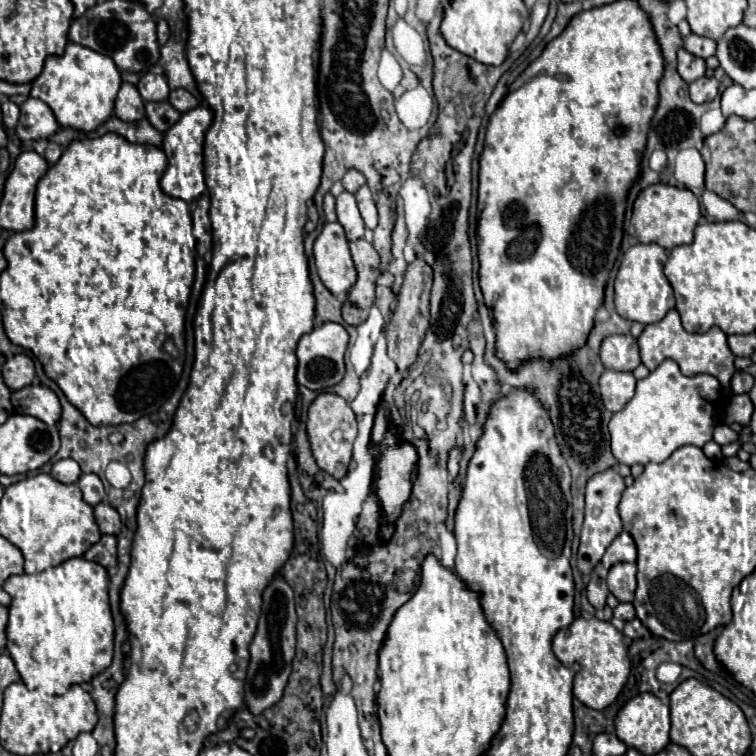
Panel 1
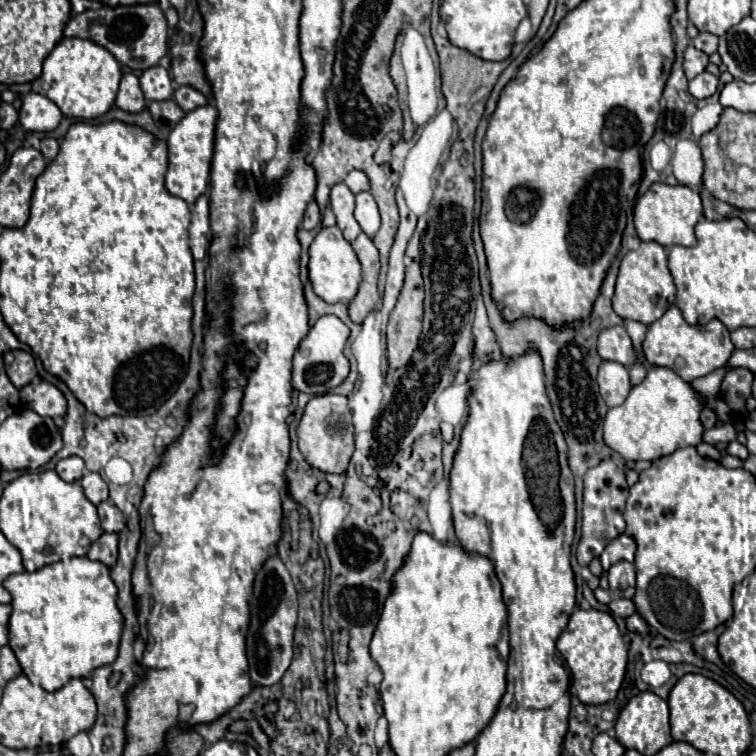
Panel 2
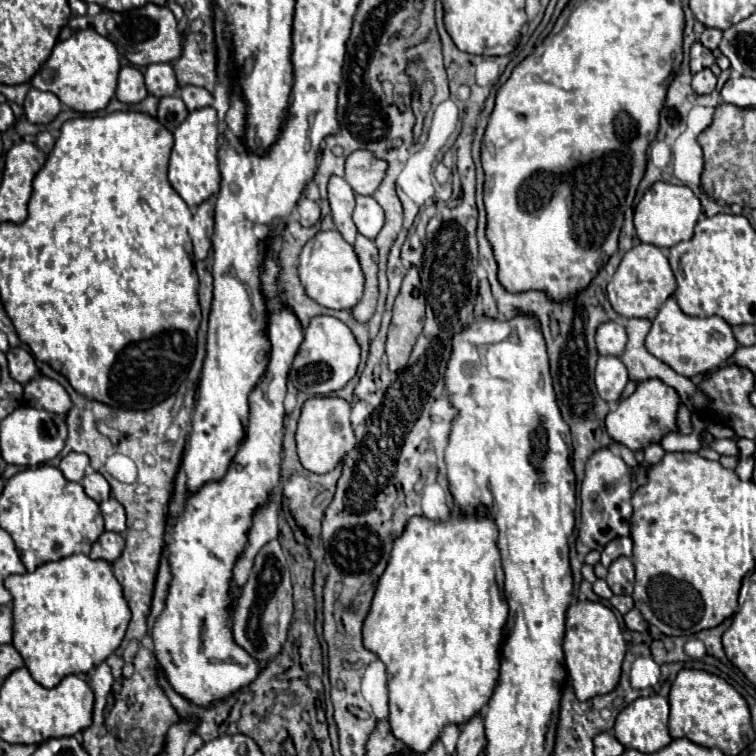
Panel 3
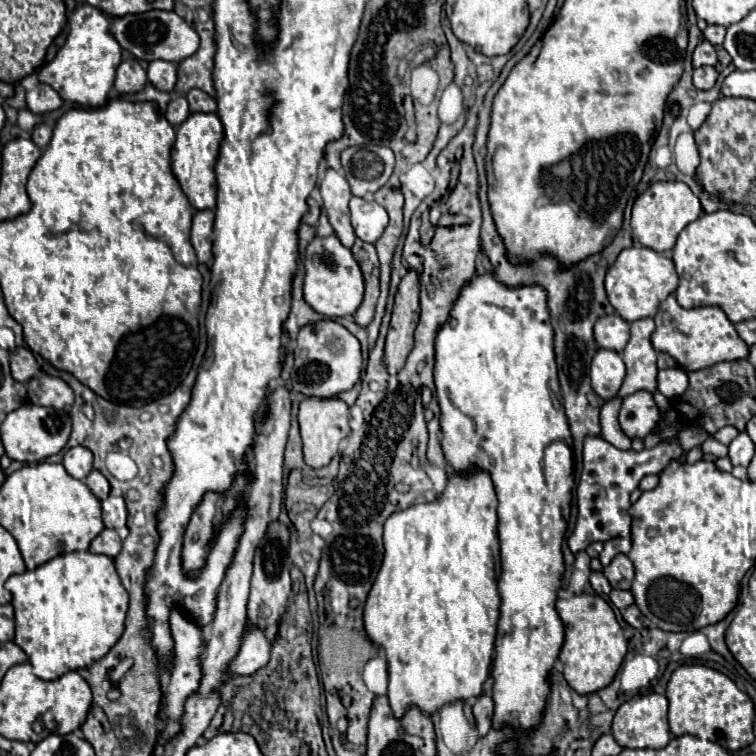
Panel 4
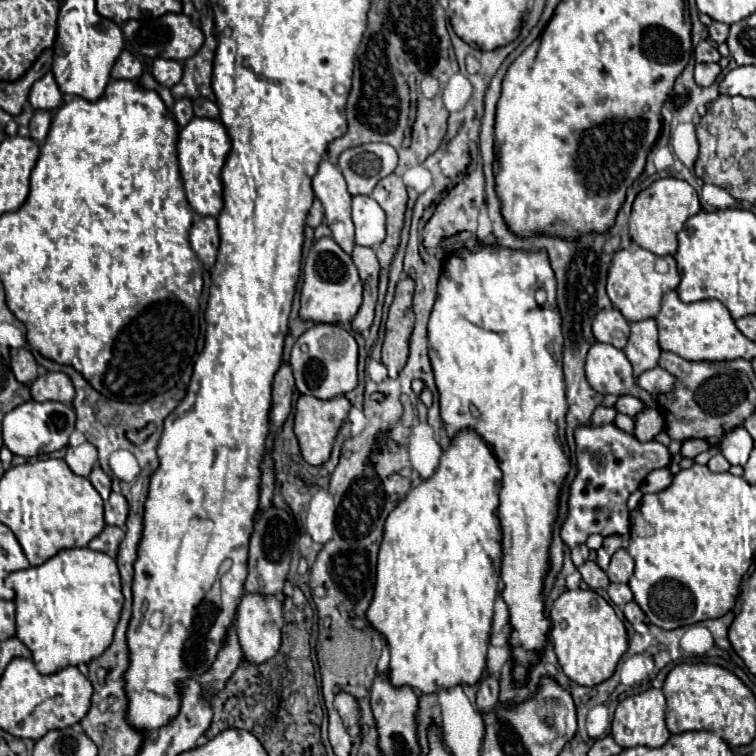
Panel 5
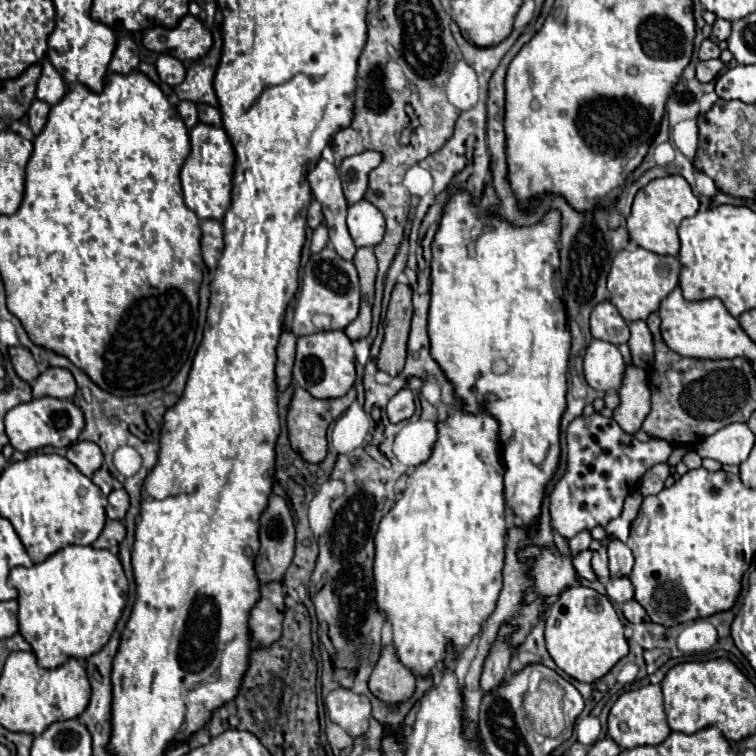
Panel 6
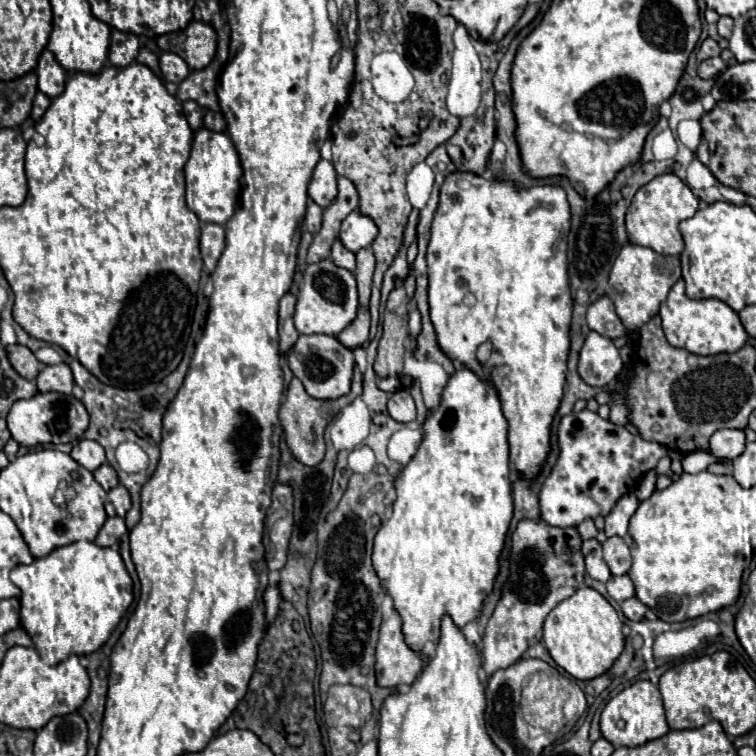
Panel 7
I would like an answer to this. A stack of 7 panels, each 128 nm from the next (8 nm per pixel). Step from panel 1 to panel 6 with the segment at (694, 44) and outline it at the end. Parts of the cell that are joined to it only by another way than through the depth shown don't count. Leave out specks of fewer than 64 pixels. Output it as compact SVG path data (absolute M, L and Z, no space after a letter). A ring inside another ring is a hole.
M718 18L718 20L714 22L714 26L712 26L712 36L714 36L716 40L726 40L726 38L730 36L730 22Z

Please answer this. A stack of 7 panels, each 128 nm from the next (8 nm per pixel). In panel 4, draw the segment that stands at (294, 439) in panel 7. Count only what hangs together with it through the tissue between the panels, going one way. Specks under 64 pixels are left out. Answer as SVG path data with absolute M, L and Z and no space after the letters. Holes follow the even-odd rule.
M304 398L300 402L298 422L300 422L300 436L302 436L302 448L304 448L304 462L310 468L328 466L330 460L338 454L344 438L348 438L350 434L348 404L340 398Z

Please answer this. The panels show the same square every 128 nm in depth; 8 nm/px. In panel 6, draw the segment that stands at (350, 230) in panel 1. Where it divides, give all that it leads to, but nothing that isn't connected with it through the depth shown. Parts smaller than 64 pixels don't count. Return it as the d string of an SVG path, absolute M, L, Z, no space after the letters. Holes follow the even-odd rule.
M324 158L318 160L318 164L310 170L308 182L312 188L314 198L322 204L322 212L330 230L330 242L334 250L346 258L352 260L356 246L352 238L348 236L348 226L346 226L346 212L348 212L348 202L342 190L342 182L338 176L338 168Z

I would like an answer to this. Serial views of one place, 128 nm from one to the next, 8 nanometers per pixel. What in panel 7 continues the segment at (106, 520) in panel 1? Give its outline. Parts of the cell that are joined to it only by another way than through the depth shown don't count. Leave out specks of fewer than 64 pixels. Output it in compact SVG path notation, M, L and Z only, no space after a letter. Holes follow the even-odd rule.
M122 484L108 492L108 500L112 502L112 506L120 518L124 518L124 514L130 510L130 494Z

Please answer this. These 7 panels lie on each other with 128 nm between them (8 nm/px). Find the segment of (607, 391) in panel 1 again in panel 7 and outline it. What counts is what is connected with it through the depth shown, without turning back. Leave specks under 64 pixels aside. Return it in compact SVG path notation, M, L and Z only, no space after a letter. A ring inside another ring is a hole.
M590 332L580 350L580 378L594 388L606 388L616 380L620 368L622 358L614 342L610 338L600 336L598 332Z

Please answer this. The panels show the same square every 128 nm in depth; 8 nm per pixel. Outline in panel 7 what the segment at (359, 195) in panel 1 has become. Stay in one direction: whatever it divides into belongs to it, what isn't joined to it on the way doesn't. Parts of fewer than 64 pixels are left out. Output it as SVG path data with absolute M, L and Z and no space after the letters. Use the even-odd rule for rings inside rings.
M360 210L350 212L342 220L342 230L340 230L340 240L344 246L352 252L358 252L360 248L366 248L372 244L372 240L378 236L376 222L370 216L364 216Z

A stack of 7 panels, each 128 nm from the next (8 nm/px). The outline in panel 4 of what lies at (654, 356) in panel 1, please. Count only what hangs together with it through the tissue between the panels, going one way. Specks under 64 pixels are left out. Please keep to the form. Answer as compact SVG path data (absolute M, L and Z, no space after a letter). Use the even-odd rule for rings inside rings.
M670 294L660 304L654 322L656 330L652 334L652 346L656 348L656 352L670 354L678 362L678 368L682 368L684 372L696 372L700 368L708 368L724 360L748 358L748 346L742 342L742 338L734 330L734 324L726 318L726 314L720 308L704 306L686 310L676 302L674 294Z

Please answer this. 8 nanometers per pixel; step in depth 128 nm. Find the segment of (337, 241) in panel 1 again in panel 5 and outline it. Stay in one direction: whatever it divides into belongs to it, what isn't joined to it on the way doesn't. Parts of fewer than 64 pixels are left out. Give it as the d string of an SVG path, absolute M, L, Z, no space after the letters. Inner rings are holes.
M332 238L314 242L304 264L304 284L300 292L300 316L304 320L334 324L348 322L356 316L362 304L362 280L352 258Z

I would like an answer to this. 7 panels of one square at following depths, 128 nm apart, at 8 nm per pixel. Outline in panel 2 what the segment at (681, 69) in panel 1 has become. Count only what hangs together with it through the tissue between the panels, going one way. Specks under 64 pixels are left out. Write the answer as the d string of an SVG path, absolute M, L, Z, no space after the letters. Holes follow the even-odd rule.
M692 44L686 48L684 52L684 74L688 80L692 80L694 76L698 76L700 72L706 70L708 64L708 56L700 50L696 50Z

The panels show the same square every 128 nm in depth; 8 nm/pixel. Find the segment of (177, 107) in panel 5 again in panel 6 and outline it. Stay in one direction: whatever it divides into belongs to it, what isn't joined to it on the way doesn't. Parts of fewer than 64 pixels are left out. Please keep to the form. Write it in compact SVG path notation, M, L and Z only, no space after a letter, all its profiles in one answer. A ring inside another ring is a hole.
M180 102L178 104L178 112L186 124L186 128L194 128L194 124L198 122L198 116L196 116L196 104L194 102Z

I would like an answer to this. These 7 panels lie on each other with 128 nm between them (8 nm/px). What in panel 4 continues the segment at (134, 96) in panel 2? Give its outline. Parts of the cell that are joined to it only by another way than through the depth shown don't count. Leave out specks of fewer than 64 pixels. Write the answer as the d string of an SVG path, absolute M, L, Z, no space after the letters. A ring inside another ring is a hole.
M128 58L118 66L114 88L118 94L134 94L146 86L146 72L136 58Z

